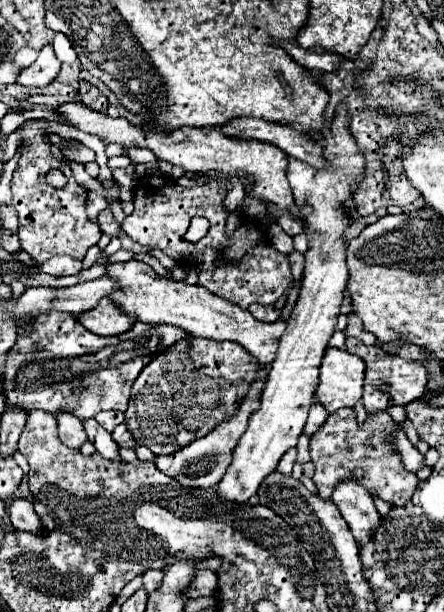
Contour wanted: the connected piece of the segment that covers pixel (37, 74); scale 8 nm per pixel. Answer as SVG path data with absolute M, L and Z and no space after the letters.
M46 45L46 47L42 47L38 59L30 67L22 69L18 83L28 85L28 87L44 87L56 79L56 75L60 73L60 67L62 67L62 63L52 53L52 47Z

